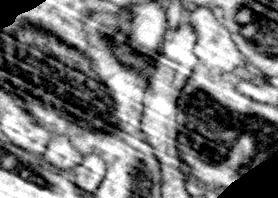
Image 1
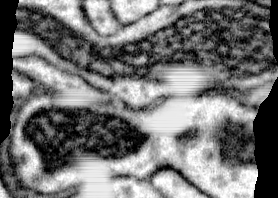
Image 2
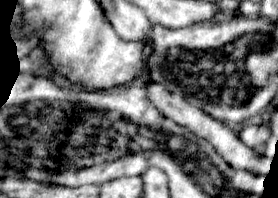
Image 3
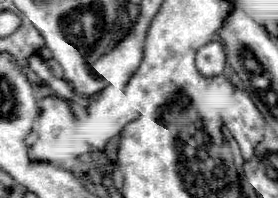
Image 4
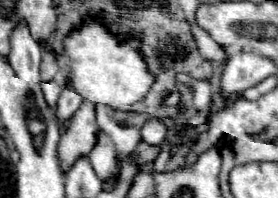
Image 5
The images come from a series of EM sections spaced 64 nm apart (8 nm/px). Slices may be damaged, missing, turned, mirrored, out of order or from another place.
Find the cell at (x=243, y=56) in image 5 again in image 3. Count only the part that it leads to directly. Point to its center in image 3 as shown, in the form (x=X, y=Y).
(x=169, y=11)

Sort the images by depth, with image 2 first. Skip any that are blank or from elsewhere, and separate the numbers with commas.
2, 3, 1, 4, 5

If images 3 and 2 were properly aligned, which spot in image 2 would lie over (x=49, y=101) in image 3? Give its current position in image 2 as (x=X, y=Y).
(x=226, y=80)

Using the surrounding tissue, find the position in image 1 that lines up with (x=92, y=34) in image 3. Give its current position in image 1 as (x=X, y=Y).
(x=147, y=19)

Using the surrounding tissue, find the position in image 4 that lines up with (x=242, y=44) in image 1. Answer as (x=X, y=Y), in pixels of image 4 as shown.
(x=32, y=101)

